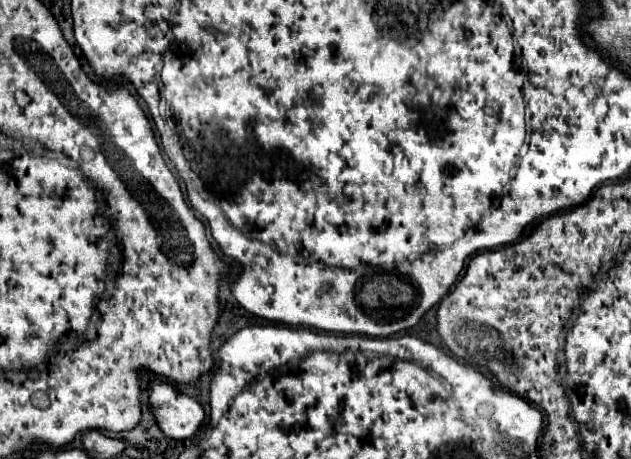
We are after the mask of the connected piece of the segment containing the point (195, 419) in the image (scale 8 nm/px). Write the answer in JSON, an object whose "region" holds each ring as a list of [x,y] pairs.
{"region":[[[152,384],[150,404],[156,412],[158,426],[162,432],[174,440],[186,440],[194,436],[204,418],[204,408],[190,396],[176,392],[170,384]]]}

